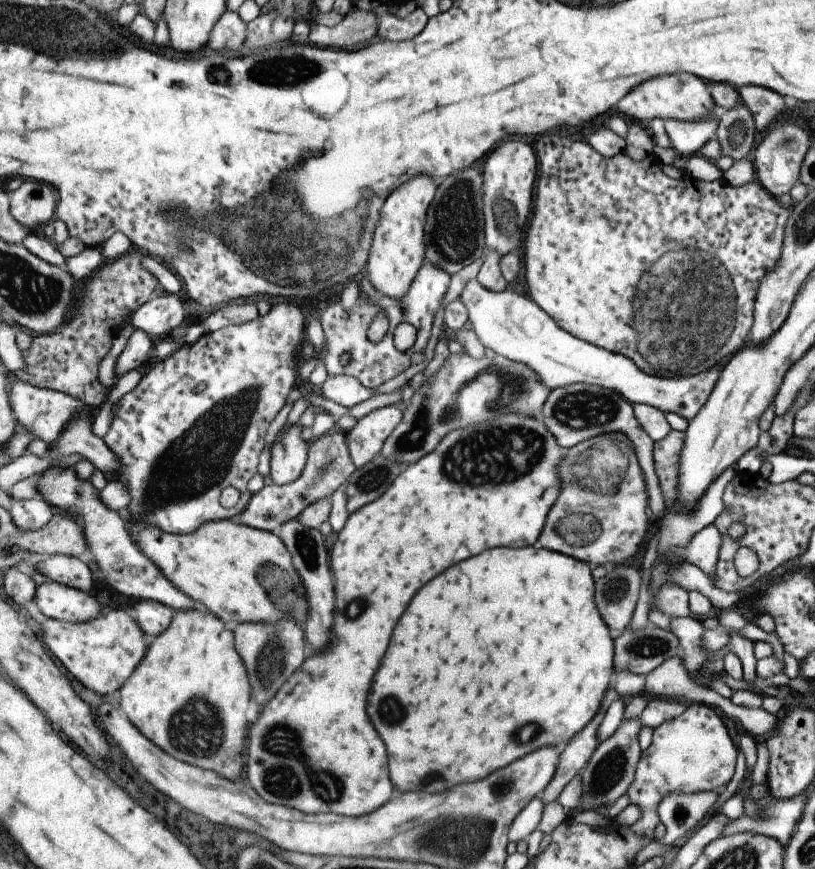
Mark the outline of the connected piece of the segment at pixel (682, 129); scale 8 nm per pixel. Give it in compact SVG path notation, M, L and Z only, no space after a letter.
M709 116L701 122L681 122L681 120L665 120L665 132L669 136L671 148L677 150L677 154L681 154L683 158L699 154L699 148L707 142L715 138L717 132L717 116Z

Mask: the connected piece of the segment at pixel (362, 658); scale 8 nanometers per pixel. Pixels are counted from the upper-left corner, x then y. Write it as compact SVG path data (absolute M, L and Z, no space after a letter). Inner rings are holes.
M507 414L507 416L499 416L499 420L491 420L491 424L471 424L471 428L463 428L463 430L455 430L451 432L443 444L439 444L439 448L435 452L431 452L429 456L425 456L421 462L409 466L409 470L405 470L395 484L387 490L385 496L381 496L379 500L375 500L373 504L361 508L355 514L349 514L345 528L339 532L339 538L333 546L331 552L331 572L335 572L335 590L337 590L337 612L347 616L347 618L335 618L335 634L331 646L327 646L323 652L311 652L305 660L305 664L297 670L295 680L287 680L287 684L283 684L283 688L279 690L279 694L261 710L257 712L259 716L255 716L255 724L251 726L251 740L249 740L249 762L247 762L247 780L249 784L271 804L281 804L281 806L289 806L289 808L299 808L307 814L341 814L341 816L369 816L379 812L379 808L383 808L383 804L387 800L391 800L395 788L389 776L389 760L387 760L387 750L385 750L385 742L381 740L381 736L377 734L369 714L367 714L367 702L371 696L371 686L373 686L373 678L377 674L377 668L381 666L381 660L389 648L393 630L397 626L397 622L401 620L403 612L407 610L407 606L411 604L411 600L415 598L415 594L427 584L431 582L435 576L439 576L441 572L445 572L447 568L477 556L489 548L531 548L539 542L539 538L543 536L543 530L547 528L547 514L551 510L551 506L555 504L559 492L561 492L561 468L555 464L559 464L563 460L563 448L559 448L555 436L549 434L547 426L541 420L535 418L527 418L521 414ZM273 768L285 768L291 772L269 772Z

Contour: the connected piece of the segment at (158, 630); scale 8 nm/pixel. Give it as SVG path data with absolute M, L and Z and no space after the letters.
M139 600L131 610L133 618L139 622L139 626L145 630L147 636L163 636L167 628L171 628L175 620L175 608L155 602L155 600Z

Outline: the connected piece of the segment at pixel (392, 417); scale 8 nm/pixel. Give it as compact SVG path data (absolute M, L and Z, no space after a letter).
M393 404L361 418L357 426L351 432L347 432L351 456L357 464L357 470L365 468L377 456L383 454L387 440L403 424L403 420L405 420L405 412L399 408L399 404Z

